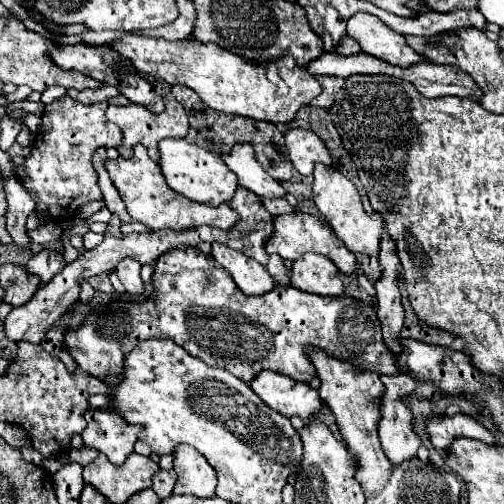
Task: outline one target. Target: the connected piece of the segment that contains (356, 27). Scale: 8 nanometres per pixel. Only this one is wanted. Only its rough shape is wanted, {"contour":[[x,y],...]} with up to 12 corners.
{"contour":[[358,12],[348,20],[366,54],[392,66],[426,62],[380,18]]}

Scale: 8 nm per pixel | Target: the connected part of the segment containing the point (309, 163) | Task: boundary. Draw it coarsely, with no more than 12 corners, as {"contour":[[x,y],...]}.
{"contour":[[312,130],[284,132],[290,162],[312,174],[314,162],[332,164],[328,148]]}

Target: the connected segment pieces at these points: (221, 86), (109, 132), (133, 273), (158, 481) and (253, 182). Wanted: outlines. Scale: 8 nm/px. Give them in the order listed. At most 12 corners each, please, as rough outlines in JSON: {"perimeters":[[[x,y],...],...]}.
{"perimeters":[[[128,34],[114,50],[212,110],[290,124],[322,92],[288,54]],[[108,102],[46,104],[24,166],[54,222],[102,200],[92,154],[120,144]],[[124,258],[116,266],[116,274],[124,288],[142,294],[140,264]],[[158,470],[152,478],[160,498],[172,494],[174,470]],[[236,144],[222,160],[238,184],[260,198],[286,196],[264,172],[250,144]]]}

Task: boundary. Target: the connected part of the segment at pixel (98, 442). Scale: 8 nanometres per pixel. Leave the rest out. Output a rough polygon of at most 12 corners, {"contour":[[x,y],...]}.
{"contour":[[88,410],[84,446],[124,464],[142,426],[110,410]]}

